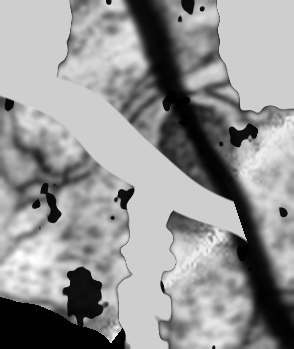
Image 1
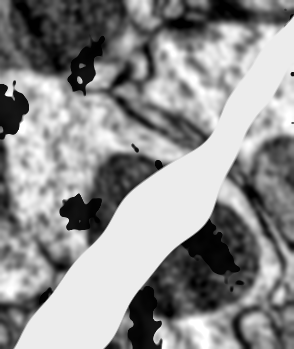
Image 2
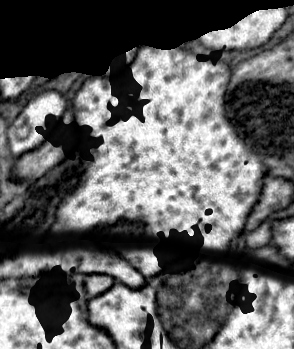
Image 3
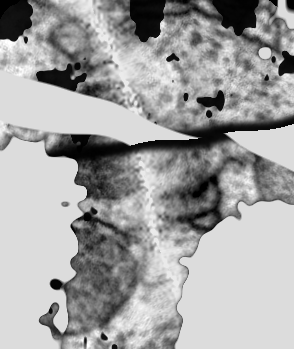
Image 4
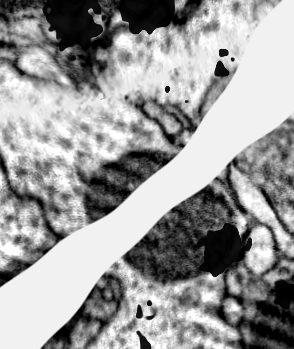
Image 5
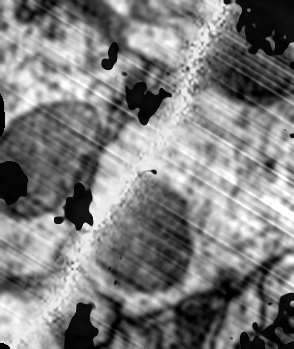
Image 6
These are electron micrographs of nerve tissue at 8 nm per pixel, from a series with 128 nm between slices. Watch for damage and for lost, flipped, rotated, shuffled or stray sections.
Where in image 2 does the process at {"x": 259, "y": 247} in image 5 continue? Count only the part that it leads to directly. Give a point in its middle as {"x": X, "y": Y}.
{"x": 280, "y": 297}

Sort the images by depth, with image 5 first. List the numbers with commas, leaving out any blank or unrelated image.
5, 1, 2, 4, 6, 3

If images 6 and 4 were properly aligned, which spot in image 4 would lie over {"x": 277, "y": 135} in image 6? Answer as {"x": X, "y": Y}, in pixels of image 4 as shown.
{"x": 275, "y": 97}

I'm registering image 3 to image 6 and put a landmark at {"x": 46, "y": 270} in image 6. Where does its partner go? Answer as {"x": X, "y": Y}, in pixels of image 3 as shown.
{"x": 93, "y": 308}

